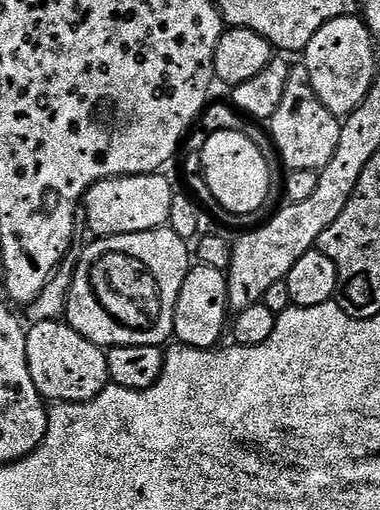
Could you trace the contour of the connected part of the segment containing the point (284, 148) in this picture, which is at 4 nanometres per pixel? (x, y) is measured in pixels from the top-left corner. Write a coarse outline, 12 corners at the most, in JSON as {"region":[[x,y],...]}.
{"region":[[306,65],[269,120],[287,170],[321,171],[340,119],[311,87]]}

